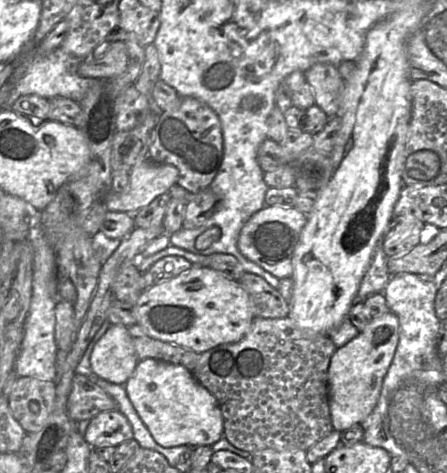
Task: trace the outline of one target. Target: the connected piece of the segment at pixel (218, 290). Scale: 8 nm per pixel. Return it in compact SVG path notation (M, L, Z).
M194 266L178 276L142 291L136 302L136 318L147 335L202 353L216 346L240 341L255 318L248 292L239 281L209 267Z

